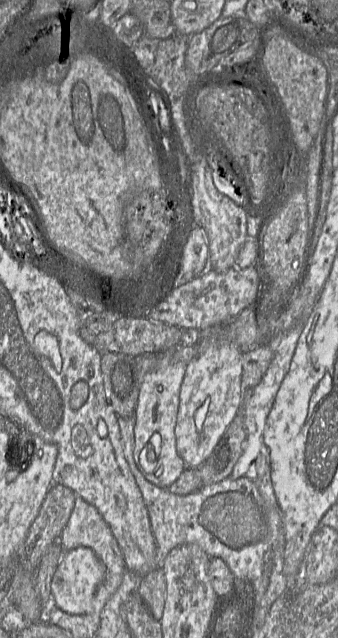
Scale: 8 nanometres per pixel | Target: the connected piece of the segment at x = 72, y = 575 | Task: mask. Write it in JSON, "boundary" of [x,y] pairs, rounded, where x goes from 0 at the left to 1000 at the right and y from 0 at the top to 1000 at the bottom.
{"boundary":[[[237,856],[189,867],[151,912],[151,936],[183,958],[243,964],[266,959],[290,918],[311,904],[311,889],[281,865]]]}

